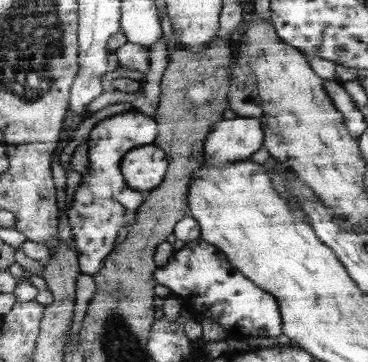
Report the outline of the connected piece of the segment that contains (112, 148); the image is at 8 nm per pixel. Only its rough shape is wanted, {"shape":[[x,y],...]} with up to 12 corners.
{"shape":[[108,116],[85,143],[90,171],[67,210],[81,273],[99,273],[147,193],[120,164],[156,120]]}

